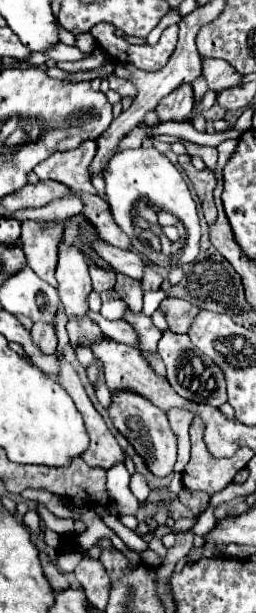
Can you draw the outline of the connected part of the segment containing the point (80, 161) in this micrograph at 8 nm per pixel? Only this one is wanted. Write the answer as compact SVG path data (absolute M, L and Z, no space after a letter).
M86 140L74 150L56 152L46 162L36 164L34 172L40 180L56 180L66 184L72 190L84 190L90 194L98 194L90 182L90 162L96 154L96 142Z

